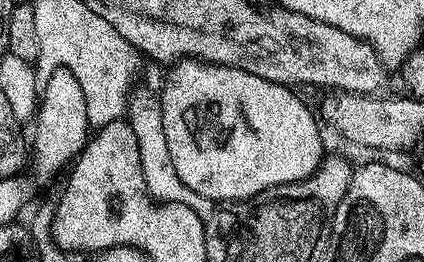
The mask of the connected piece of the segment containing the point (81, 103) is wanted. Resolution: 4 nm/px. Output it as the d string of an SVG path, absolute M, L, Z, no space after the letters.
M59 67L55 72L50 72L47 77L47 83L44 82L40 98L40 105L36 112L35 118L35 149L33 159L35 169L38 175L43 179L49 179L53 174L64 169L78 156L83 150L90 133L91 126L88 121L88 110L85 106L85 95L81 92L81 85L78 84L71 70Z

